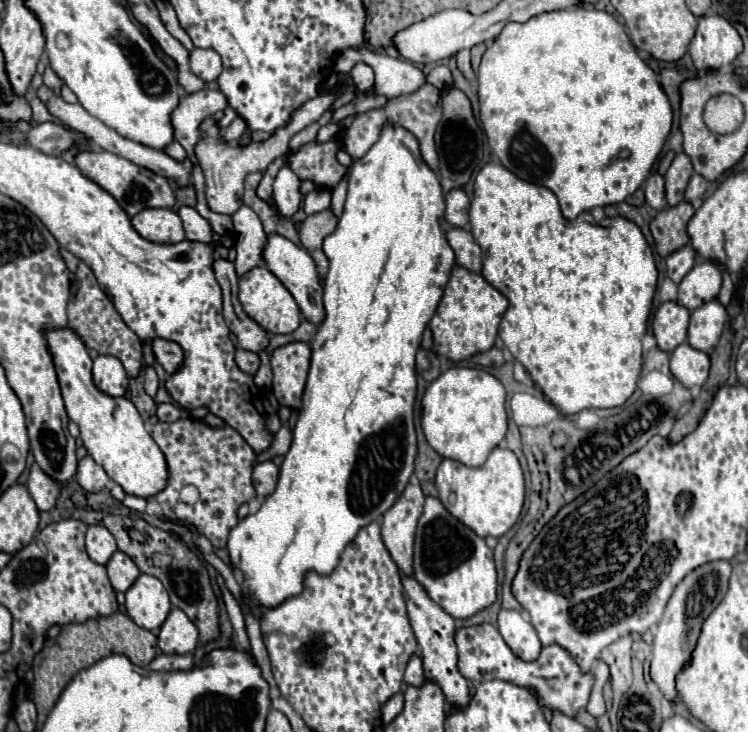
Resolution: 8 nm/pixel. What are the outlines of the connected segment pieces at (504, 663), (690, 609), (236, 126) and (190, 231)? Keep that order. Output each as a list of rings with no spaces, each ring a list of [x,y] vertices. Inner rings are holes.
[[[484,622],[480,626],[460,626],[454,638],[458,646],[458,670],[464,678],[472,680],[474,684],[486,680],[506,680],[516,686],[536,688],[540,704],[544,704],[550,710],[560,710],[566,716],[574,716],[580,708],[586,706],[590,698],[592,676],[582,674],[570,658],[570,654],[560,646],[546,646],[542,648],[538,660],[522,662],[512,654],[508,644],[502,640],[498,628],[492,624]]]
[[[728,560],[706,562],[704,566],[698,566],[696,570],[684,576],[684,580],[676,586],[672,598],[666,604],[664,618],[656,626],[656,634],[654,634],[654,644],[652,644],[654,654],[652,654],[650,676],[660,686],[660,690],[664,692],[668,700],[676,698],[674,678],[684,668],[684,664],[690,660],[690,654],[696,646],[702,622],[708,618],[708,614],[720,604],[720,600],[728,592],[730,574],[732,574],[732,564]]]
[[[236,118],[236,120],[222,132],[222,138],[224,138],[226,142],[234,142],[234,140],[238,140],[238,138],[242,136],[242,130],[246,130],[246,124],[244,124],[242,118]]]
[[[184,206],[184,208],[178,210],[178,214],[180,214],[182,222],[184,222],[184,230],[186,230],[188,240],[212,244],[212,228],[194,208]]]

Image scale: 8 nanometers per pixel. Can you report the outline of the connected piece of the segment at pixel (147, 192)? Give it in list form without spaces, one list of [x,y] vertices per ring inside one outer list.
[[[82,152],[76,156],[76,166],[82,170],[82,174],[86,174],[98,186],[102,186],[108,194],[112,194],[130,218],[146,208],[168,208],[170,210],[176,202],[174,188],[168,178],[158,176],[152,170],[140,168],[134,162],[120,158],[112,152]]]

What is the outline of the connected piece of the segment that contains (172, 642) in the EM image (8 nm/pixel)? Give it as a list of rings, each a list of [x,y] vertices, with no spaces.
[[[174,608],[168,614],[166,622],[160,626],[158,648],[164,654],[188,654],[194,652],[196,646],[198,646],[196,626],[180,608]]]

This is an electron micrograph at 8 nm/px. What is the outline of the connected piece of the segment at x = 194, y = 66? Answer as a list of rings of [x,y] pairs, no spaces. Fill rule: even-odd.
[[[194,48],[190,52],[190,70],[204,82],[214,82],[222,72],[220,56],[214,50]]]

